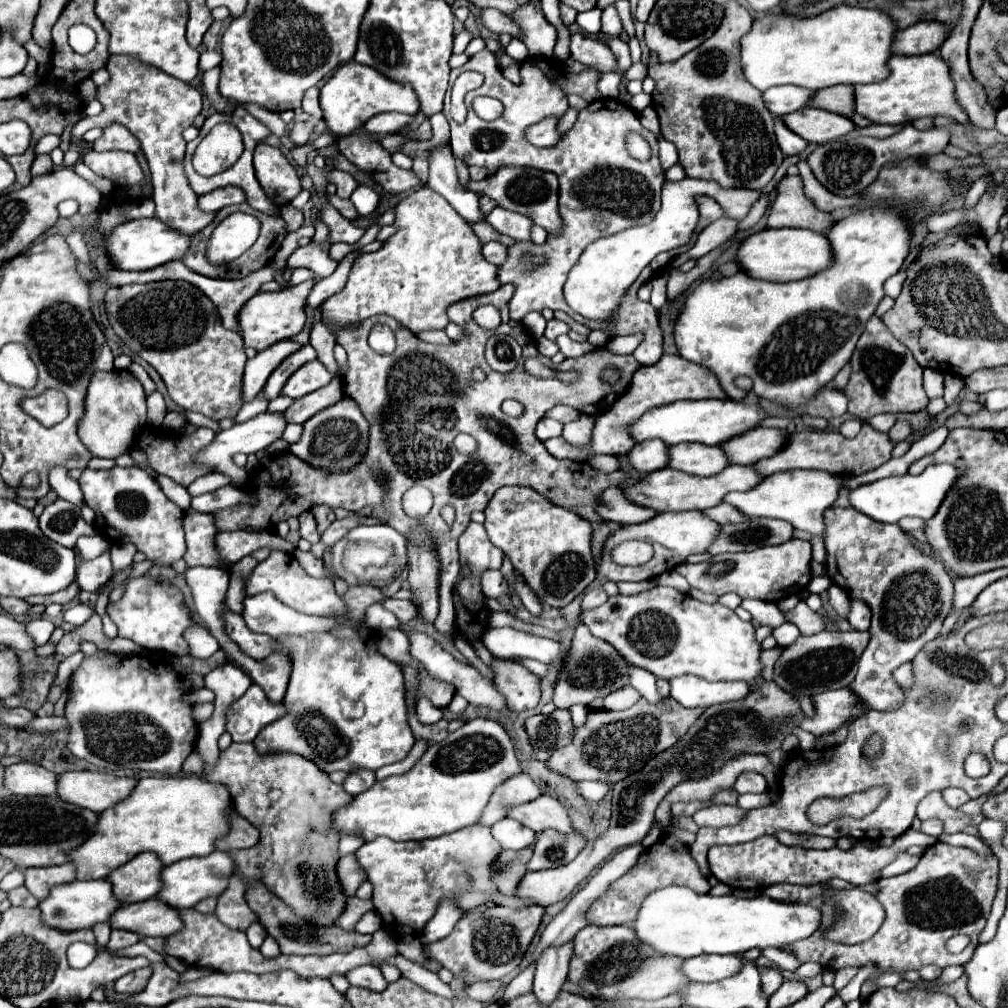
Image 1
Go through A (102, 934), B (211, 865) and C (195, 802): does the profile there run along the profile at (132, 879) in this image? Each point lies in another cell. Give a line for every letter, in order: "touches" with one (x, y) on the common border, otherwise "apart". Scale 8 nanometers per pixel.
A: apart
B: touches (161, 882)
C: touches (135, 856)

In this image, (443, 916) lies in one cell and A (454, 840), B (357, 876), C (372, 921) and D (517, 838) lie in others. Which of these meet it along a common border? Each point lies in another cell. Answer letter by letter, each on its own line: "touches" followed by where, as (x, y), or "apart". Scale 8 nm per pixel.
A: touches (436, 909)
B: apart
C: apart
D: apart

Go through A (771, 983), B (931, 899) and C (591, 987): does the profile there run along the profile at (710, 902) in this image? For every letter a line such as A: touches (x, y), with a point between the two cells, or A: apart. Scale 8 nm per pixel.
A: apart
B: touches (797, 903)
C: touches (651, 946)

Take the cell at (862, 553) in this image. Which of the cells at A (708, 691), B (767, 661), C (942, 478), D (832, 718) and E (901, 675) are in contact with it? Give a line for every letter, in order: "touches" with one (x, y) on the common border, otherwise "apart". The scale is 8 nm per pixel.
A: apart
B: apart
C: touches (872, 518)
D: touches (856, 699)
E: touches (893, 676)

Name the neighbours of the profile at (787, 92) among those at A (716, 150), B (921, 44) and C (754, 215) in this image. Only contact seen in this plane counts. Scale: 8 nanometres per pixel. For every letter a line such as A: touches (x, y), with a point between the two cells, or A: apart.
A: touches (766, 106)
B: apart
C: apart

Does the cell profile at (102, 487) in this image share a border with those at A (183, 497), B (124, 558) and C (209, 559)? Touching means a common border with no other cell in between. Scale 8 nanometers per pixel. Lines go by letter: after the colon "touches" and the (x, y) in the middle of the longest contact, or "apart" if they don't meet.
A: touches (167, 496)
B: touches (132, 544)
C: touches (183, 533)

